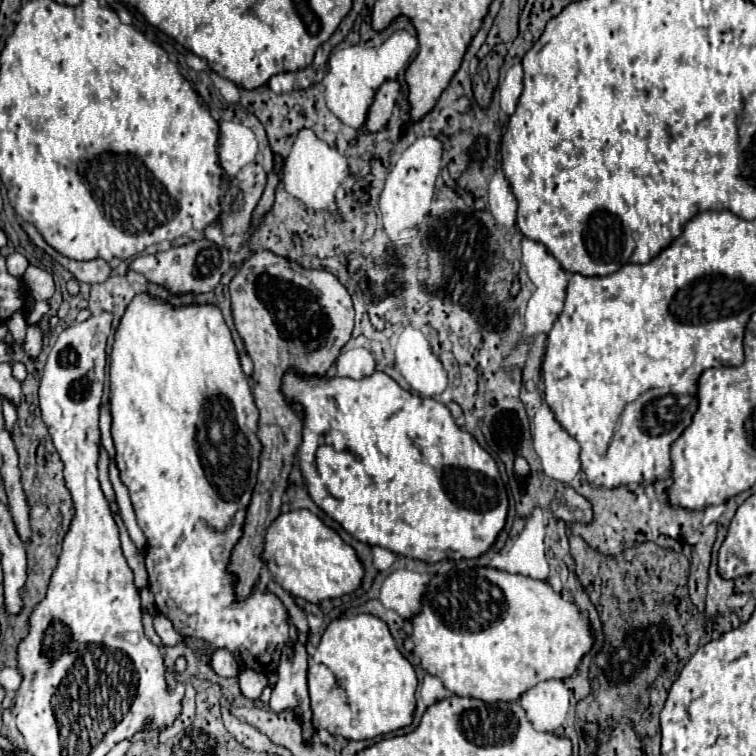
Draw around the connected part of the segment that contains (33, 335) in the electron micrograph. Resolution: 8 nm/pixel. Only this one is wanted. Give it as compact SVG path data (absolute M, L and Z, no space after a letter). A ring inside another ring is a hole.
M28 326L28 334L26 334L26 352L28 352L28 356L32 356L32 358L36 358L38 354L40 354L40 350L42 350L42 330L38 328L38 326Z

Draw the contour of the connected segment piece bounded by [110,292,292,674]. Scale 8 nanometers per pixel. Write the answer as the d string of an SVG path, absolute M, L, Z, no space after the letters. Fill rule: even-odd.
M148 292L136 294L130 304L126 306L124 316L120 318L120 324L114 332L114 342L112 342L112 352L110 352L110 414L112 414L112 438L114 438L114 448L116 448L116 464L120 470L120 480L126 484L126 488L130 490L132 496L132 504L134 504L134 512L138 518L138 526L142 528L144 536L146 536L146 570L148 570L148 586L152 590L152 594L156 596L156 610L166 616L168 620L172 620L174 628L184 636L184 638L200 638L206 640L210 644L210 648L228 648L234 658L238 660L238 664L242 668L252 668L256 672L262 674L270 674L278 668L280 662L280 650L284 644L292 644L290 638L290 624L288 624L288 614L282 606L282 602L268 592L258 592L254 590L254 594L242 602L236 602L234 598L234 588L232 588L232 580L230 580L230 572L226 570L228 566L228 558L230 558L230 550L234 548L234 544L240 540L242 536L242 524L244 524L244 516L246 516L246 506L250 502L254 484L256 484L256 474L258 474L258 456L260 456L260 442L256 438L256 426L258 426L258 408L254 404L254 396L250 390L250 384L242 372L240 360L238 360L238 352L232 340L232 334L222 318L222 312L218 306L214 304L188 304L188 306L174 306L170 302L164 302L160 298L152 298ZM190 486L212 486L216 490L216 494L226 500L228 508L224 512L224 526L222 530L218 530L216 526L210 524L212 516L208 514L208 520L204 518L204 506L192 504L190 500Z

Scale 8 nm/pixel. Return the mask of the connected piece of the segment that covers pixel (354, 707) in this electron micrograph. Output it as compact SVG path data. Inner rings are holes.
M378 616L334 618L326 626L312 658L314 664L308 668L312 712L332 736L370 740L412 724L418 680L412 664L398 652L390 630Z

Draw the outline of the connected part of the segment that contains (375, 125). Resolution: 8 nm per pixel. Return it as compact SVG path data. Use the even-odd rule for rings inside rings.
M388 80L386 84L382 84L374 96L374 102L368 110L368 118L364 122L364 130L366 132L378 132L386 126L386 122L392 116L396 98L400 94L400 84L396 80Z

